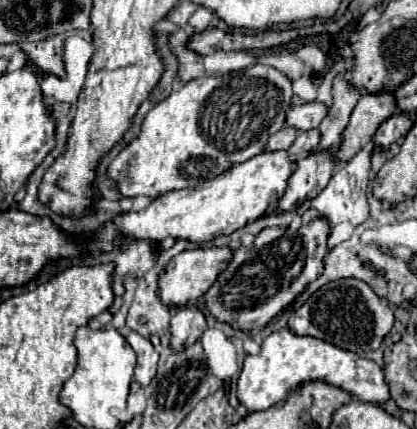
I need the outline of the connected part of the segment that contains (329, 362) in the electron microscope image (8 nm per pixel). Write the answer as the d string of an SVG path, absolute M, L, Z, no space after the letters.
M287 328L269 334L261 344L259 354L245 356L243 370L237 380L237 398L249 412L267 410L283 400L289 390L307 380L323 380L377 406L383 406L389 400L389 386L383 378L383 370L373 360L359 358L353 352L345 352L311 336L295 336Z

